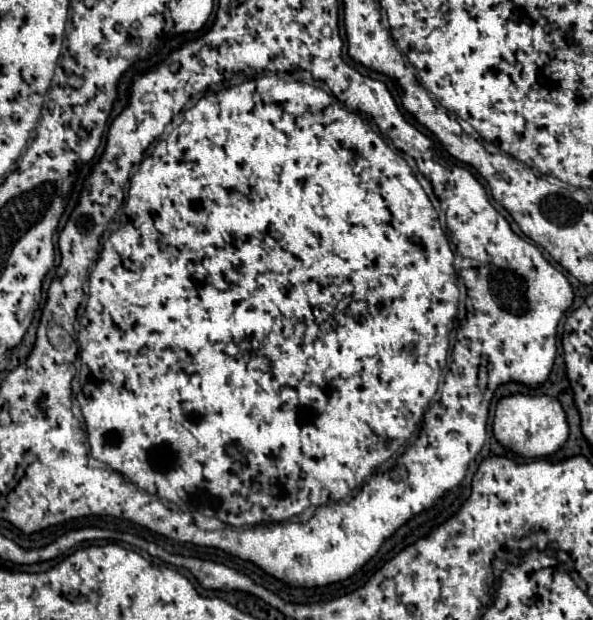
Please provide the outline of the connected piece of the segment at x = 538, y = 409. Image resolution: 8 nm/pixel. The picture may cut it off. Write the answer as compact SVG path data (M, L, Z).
M514 394L498 402L494 414L494 438L514 454L524 458L546 458L564 446L568 440L566 414L556 398Z

